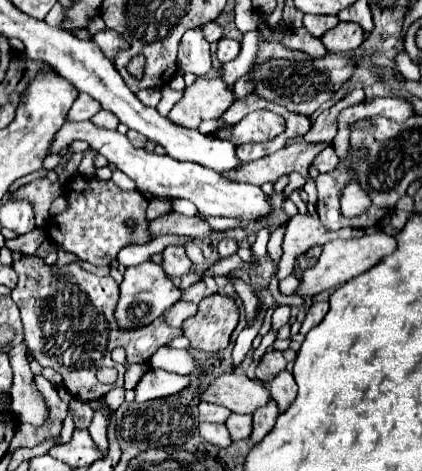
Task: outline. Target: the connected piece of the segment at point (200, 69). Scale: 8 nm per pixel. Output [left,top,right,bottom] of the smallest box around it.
[177,28,211,76]

